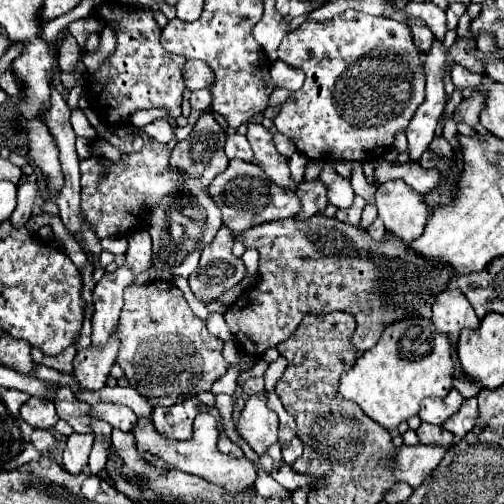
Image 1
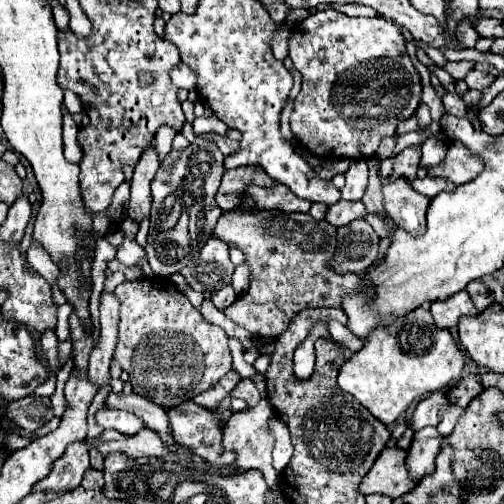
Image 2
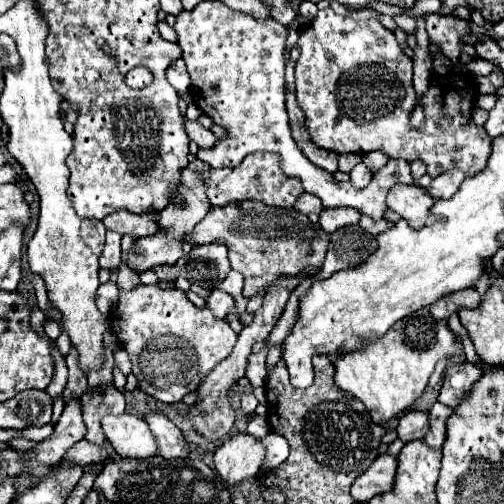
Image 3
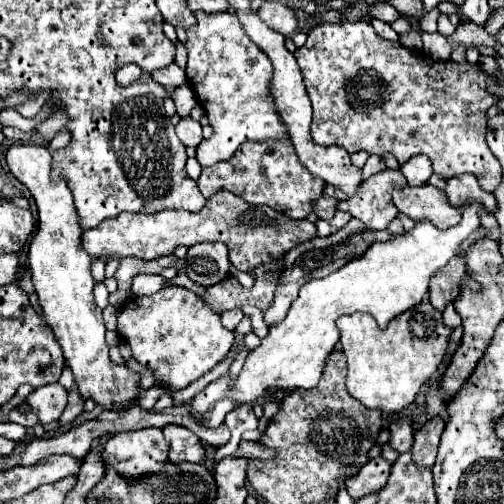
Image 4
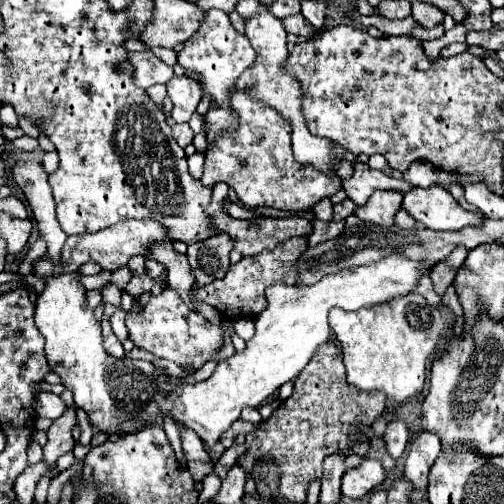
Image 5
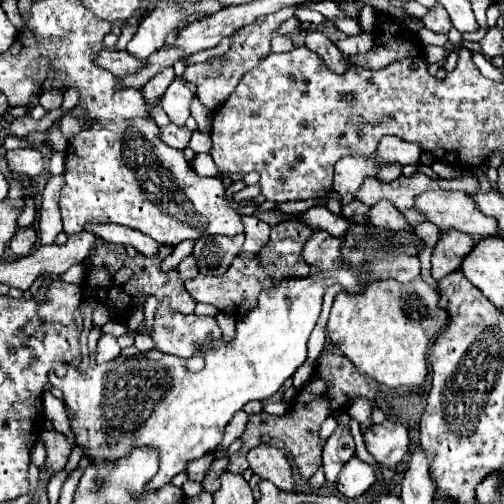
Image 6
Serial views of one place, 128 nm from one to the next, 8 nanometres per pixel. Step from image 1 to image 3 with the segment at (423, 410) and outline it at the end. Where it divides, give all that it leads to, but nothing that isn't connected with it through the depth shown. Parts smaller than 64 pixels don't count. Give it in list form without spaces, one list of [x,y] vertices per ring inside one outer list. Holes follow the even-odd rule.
[[[408,412],[400,418],[396,434],[402,442],[412,442],[412,440],[420,440],[424,438],[424,434],[428,432],[428,412]]]

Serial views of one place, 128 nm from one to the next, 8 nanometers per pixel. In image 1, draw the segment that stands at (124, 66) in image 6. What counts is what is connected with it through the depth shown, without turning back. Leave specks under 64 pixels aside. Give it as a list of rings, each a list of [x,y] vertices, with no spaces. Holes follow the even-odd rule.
[[[186,60],[184,62],[184,84],[190,90],[200,90],[208,88],[214,82],[212,70],[200,62],[200,60]]]

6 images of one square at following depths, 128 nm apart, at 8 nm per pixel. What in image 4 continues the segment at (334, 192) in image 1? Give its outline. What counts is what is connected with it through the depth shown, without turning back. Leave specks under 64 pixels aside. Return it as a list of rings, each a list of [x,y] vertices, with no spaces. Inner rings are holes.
[[[370,156],[368,162],[362,168],[364,170],[364,180],[368,180],[370,176],[374,176],[376,172],[384,172],[384,168],[386,168],[386,164],[384,164],[384,160],[380,156]]]

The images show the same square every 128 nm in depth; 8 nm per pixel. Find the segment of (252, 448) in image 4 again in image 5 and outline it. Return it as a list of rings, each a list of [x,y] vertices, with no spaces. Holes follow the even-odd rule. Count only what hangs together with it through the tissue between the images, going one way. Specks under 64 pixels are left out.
[[[232,444],[222,456],[220,456],[220,460],[216,462],[216,466],[214,466],[214,472],[218,474],[218,478],[222,480],[224,476],[226,476],[226,472],[234,466],[234,462],[236,462],[236,458],[240,456],[240,454],[244,454],[246,452],[246,446],[240,446],[240,444]]]

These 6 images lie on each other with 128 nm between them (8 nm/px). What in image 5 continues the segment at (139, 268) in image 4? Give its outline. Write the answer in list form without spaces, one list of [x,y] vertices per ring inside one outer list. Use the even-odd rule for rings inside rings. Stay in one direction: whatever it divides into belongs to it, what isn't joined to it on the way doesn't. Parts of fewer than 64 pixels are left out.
[[[124,266],[124,268],[118,268],[118,270],[112,274],[112,284],[116,284],[118,288],[124,290],[124,286],[130,282],[130,278],[132,278],[132,272],[128,270],[128,266]]]

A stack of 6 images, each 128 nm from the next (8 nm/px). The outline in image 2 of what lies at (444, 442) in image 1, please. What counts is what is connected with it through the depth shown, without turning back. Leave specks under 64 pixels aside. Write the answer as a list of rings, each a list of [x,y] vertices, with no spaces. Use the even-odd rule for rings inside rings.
[[[430,426],[414,434],[414,440],[408,448],[406,468],[416,482],[434,472],[434,458],[438,456],[442,442],[444,438],[438,434],[438,430]]]

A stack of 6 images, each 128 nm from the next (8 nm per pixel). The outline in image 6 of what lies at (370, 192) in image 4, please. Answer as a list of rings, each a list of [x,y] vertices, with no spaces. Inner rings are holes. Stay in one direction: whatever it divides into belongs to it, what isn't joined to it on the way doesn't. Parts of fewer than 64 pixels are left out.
[[[382,200],[370,208],[368,222],[374,226],[380,226],[384,230],[392,230],[392,232],[398,232],[398,230],[410,232],[412,230],[412,226],[408,226],[408,222],[404,220],[404,214],[398,212],[392,206],[392,202],[388,202],[388,200]]]

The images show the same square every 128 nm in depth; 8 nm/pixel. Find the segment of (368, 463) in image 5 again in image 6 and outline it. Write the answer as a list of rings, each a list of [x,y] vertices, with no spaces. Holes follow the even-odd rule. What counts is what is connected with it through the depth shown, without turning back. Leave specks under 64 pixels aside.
[[[360,458],[348,460],[344,470],[340,470],[336,478],[336,488],[346,496],[346,498],[358,498],[362,496],[372,484],[376,482],[374,468]]]

